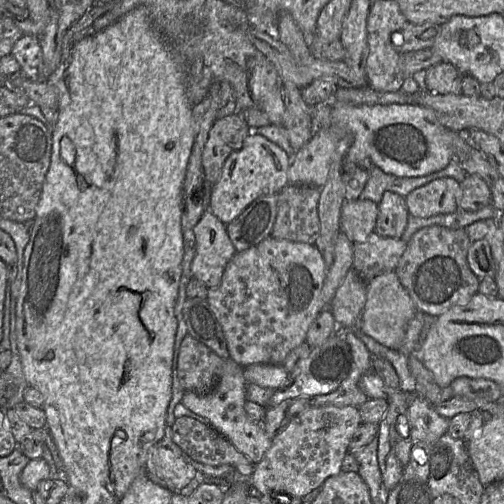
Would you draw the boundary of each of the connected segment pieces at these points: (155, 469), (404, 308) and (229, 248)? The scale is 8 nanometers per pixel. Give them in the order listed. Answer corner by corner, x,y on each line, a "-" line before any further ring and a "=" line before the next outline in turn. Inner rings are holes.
166,425
163,438
149,451
147,477
169,491
179,493
198,471
207,477
228,479
235,469
231,465
210,466
191,459
172,438
172,427
=
395,271
383,273
366,283
366,303
358,323
365,335
390,349
398,350
405,338
408,322
418,312
=
206,210
193,228
196,252
191,264
192,276
207,288
220,284
226,265
237,252
222,223

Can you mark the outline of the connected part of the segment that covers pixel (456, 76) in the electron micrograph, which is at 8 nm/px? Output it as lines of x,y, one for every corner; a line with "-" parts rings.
441,62
427,69
426,90
436,95
462,95
464,73
449,62

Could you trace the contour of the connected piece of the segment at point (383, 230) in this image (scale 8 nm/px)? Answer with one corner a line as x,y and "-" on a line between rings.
385,191
378,205
375,232
384,237
400,239
406,229
409,215
405,197

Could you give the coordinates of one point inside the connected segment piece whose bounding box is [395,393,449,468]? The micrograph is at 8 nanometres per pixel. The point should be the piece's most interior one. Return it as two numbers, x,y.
426,425

